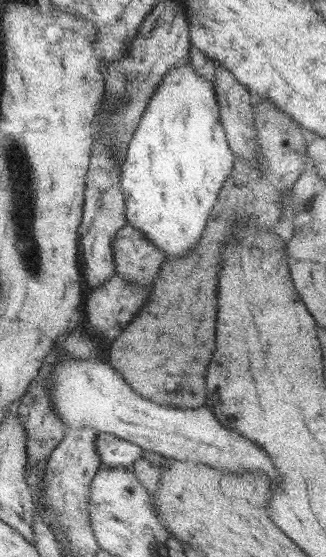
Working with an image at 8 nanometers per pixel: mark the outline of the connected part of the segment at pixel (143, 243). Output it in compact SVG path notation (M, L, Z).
M125 224L111 240L115 272L125 282L148 286L158 277L161 265L167 260L138 229Z

